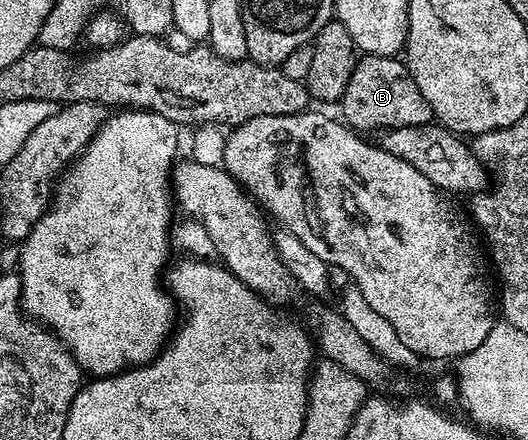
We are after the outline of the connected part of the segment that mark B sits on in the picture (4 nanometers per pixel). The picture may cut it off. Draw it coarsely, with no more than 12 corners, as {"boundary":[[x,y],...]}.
{"boundary":[[361,56],[338,108],[357,131],[434,121],[407,64]]}

